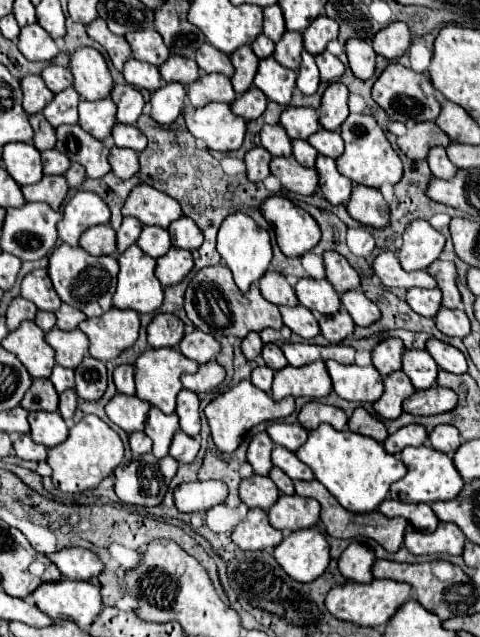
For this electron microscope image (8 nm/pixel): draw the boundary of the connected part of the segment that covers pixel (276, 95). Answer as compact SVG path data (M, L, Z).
M265 58L259 62L259 70L255 74L255 86L273 102L289 104L291 94L295 90L297 74L289 68L283 68L275 58Z

